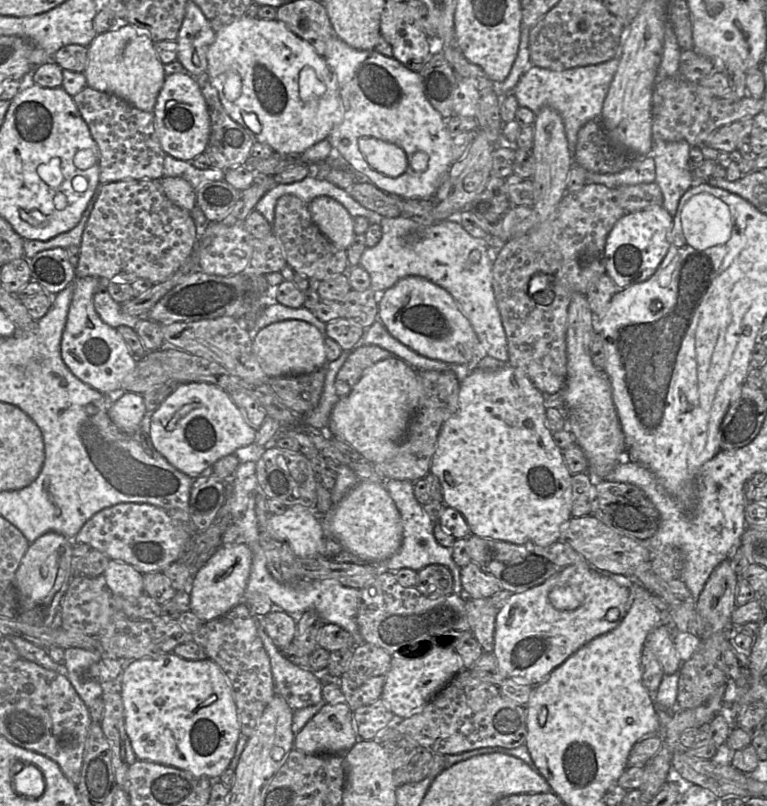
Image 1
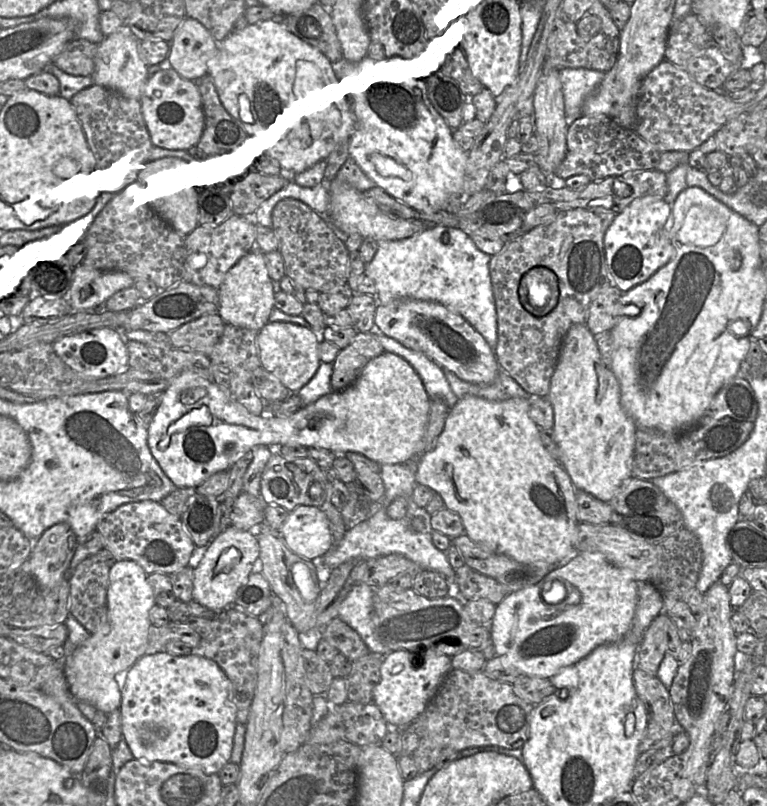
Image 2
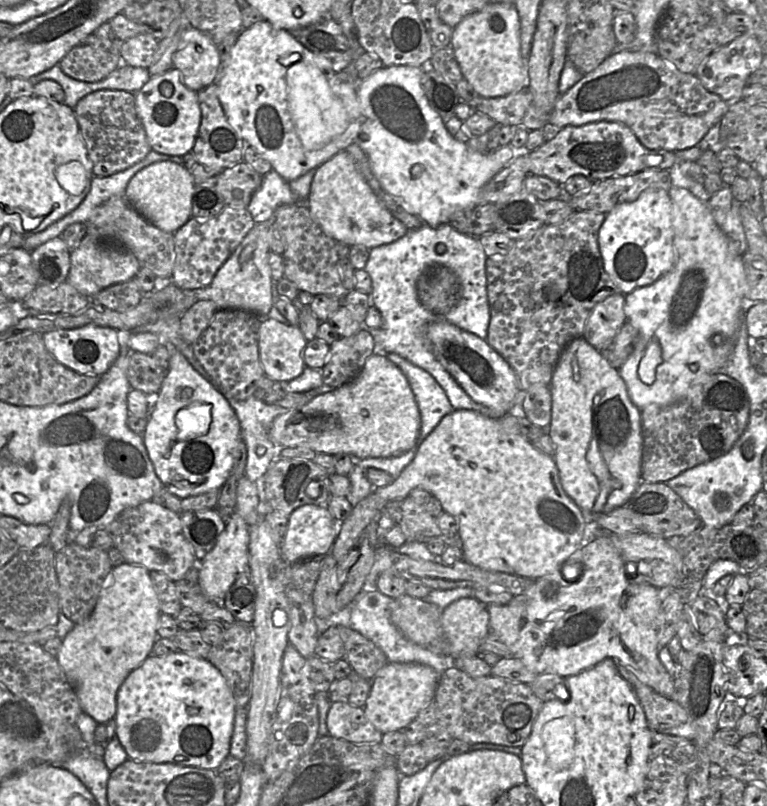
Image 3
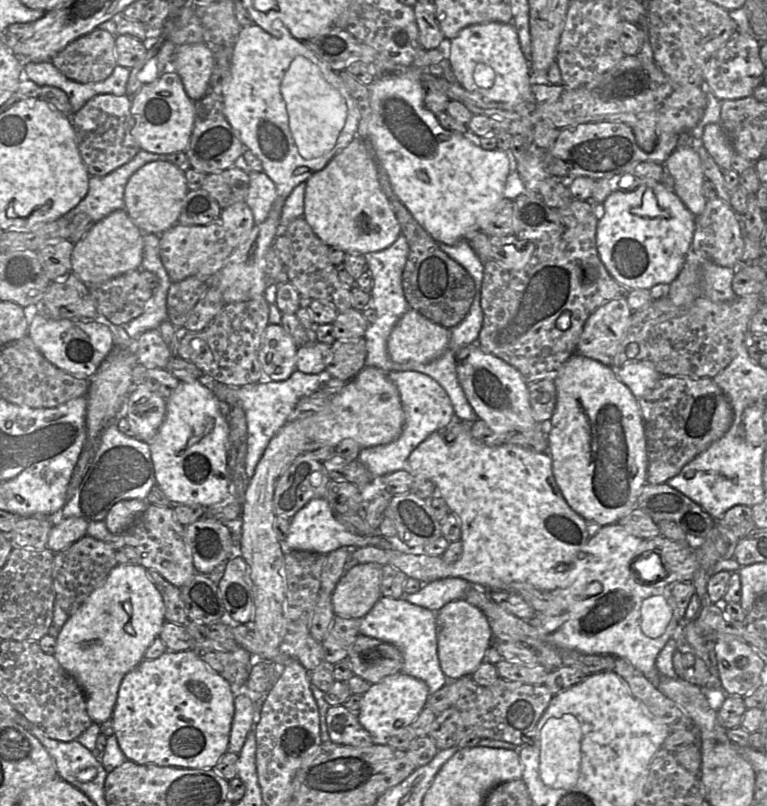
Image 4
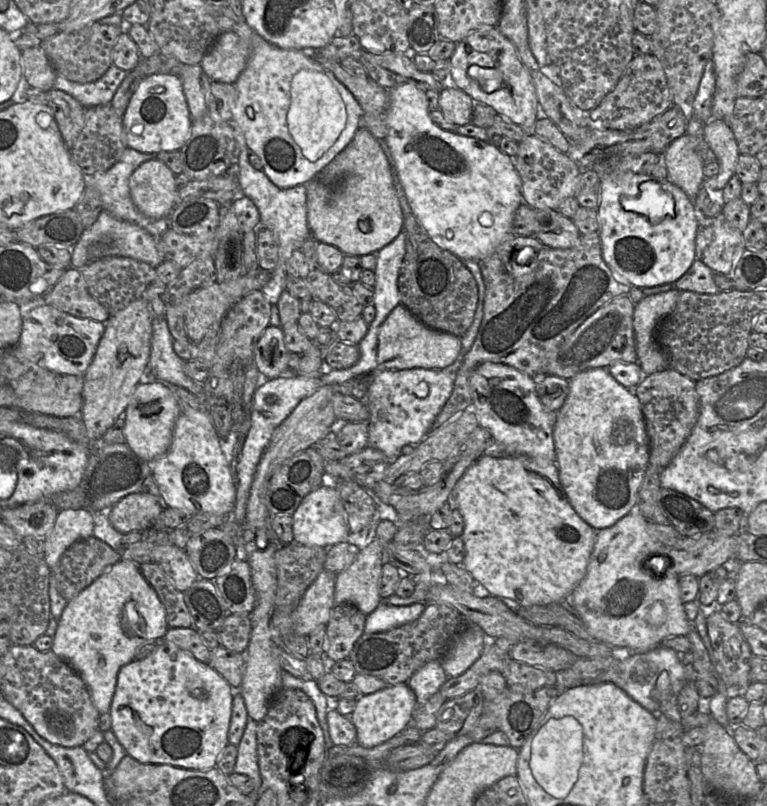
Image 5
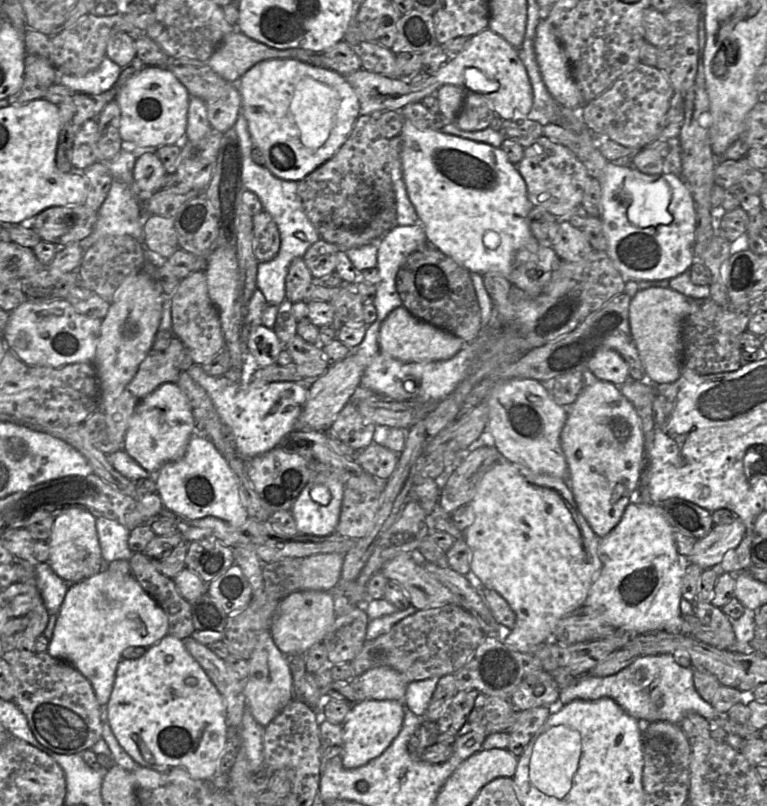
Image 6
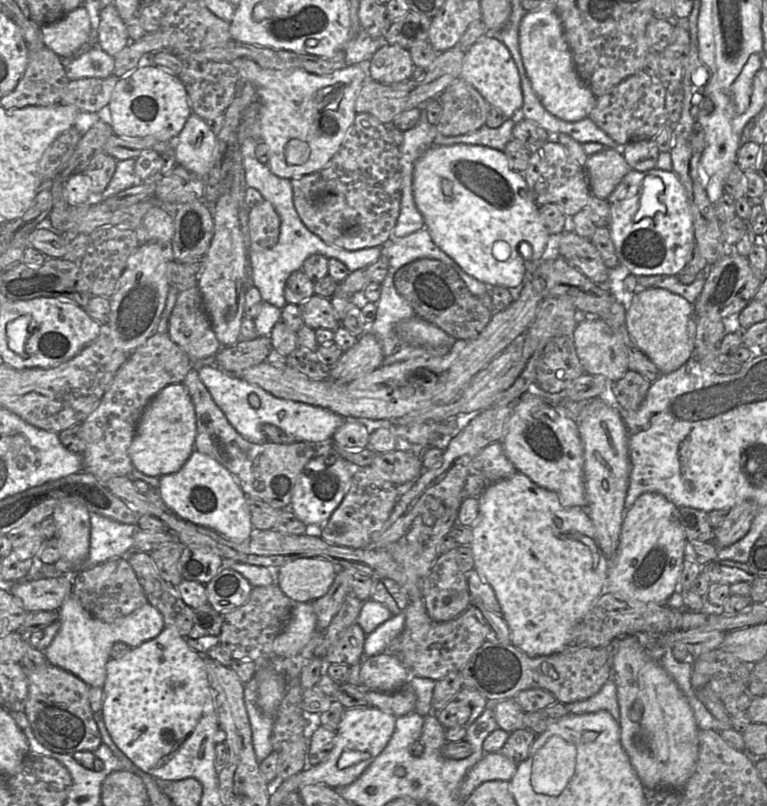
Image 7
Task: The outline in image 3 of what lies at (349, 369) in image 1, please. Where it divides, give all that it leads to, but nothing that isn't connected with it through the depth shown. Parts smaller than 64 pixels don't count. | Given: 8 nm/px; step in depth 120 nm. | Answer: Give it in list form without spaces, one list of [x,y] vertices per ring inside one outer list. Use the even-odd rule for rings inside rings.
[[[365,327],[349,337],[340,337],[330,345],[330,354],[322,368],[323,383],[337,389],[352,381],[366,360],[375,354],[375,341]]]

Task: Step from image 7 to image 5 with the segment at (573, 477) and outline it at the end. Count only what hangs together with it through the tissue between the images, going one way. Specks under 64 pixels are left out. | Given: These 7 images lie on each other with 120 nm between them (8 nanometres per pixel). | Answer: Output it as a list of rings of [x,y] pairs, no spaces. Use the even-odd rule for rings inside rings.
[[[485,362],[470,378],[472,406],[479,426],[516,455],[555,461],[553,429],[557,412],[548,410],[536,392],[536,379],[508,365]]]

